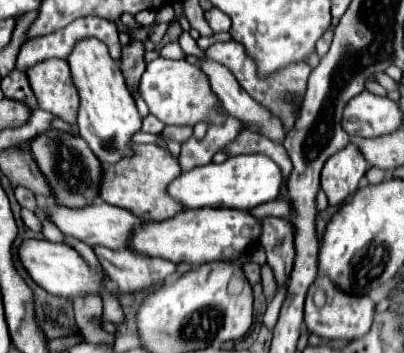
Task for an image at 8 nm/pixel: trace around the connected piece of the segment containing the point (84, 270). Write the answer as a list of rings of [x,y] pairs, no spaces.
[[[24,240],[18,248],[18,258],[24,266],[24,270],[30,274],[30,278],[42,286],[46,292],[58,296],[58,298],[74,298],[80,294],[98,294],[102,274],[96,274],[88,268],[88,264],[82,260],[82,256],[66,246],[66,244],[54,244],[48,240]]]

